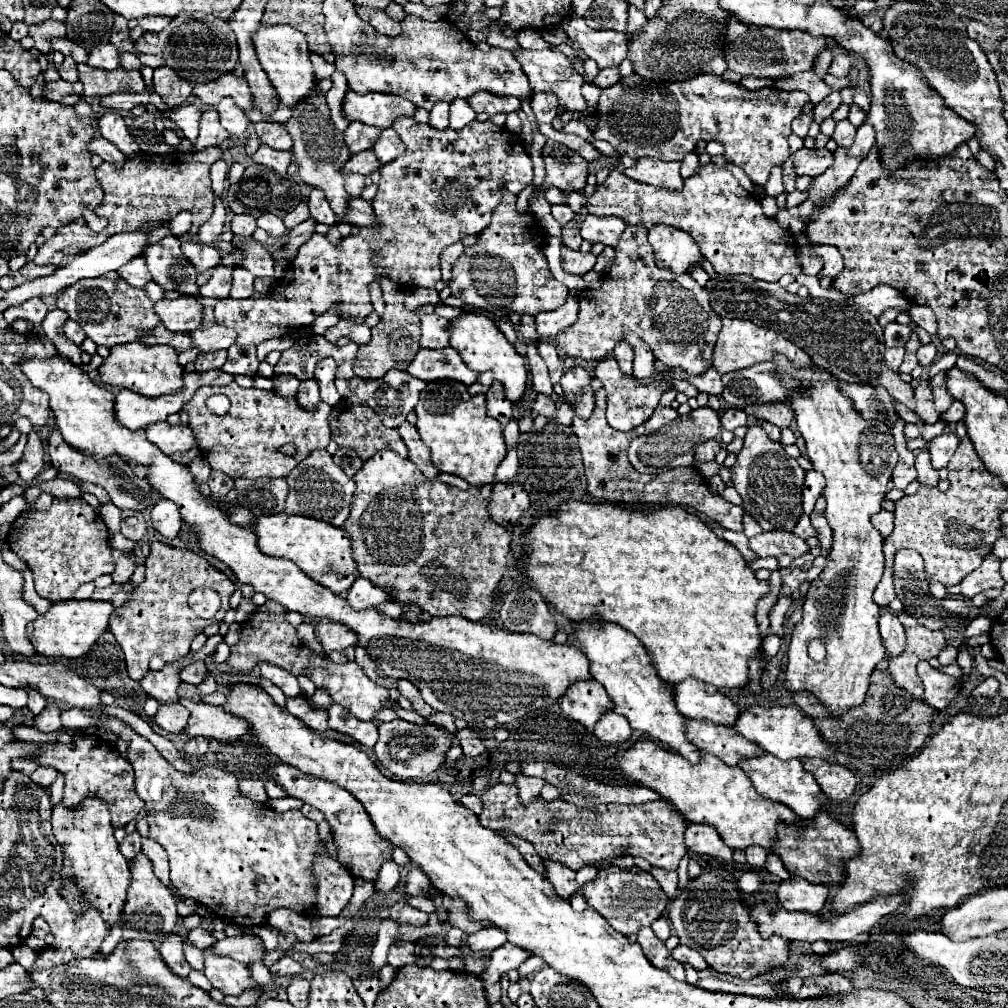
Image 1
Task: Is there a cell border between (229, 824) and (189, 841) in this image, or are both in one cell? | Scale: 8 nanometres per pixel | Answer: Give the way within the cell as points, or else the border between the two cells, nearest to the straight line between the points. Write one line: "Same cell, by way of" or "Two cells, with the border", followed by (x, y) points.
Same cell, by way of (209, 835)

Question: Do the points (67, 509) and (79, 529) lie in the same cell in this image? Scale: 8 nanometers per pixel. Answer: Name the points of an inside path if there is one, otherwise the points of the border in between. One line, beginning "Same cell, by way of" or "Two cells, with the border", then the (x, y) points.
Same cell, by way of (67, 525)

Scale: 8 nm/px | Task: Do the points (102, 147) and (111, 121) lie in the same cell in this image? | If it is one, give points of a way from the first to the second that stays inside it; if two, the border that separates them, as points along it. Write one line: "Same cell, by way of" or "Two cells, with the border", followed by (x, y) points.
Two cells, with the border (98, 134), (101, 135), (101, 137), (106, 138), (106, 140), (112, 142), (112, 144), (115, 144), (128, 158)

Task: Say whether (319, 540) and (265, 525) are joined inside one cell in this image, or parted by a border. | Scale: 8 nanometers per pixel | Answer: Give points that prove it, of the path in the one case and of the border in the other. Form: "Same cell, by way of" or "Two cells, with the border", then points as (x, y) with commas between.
Same cell, by way of (292, 539)

